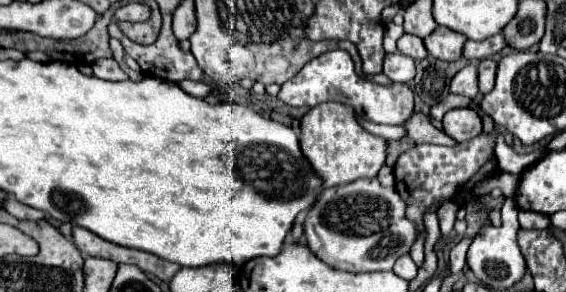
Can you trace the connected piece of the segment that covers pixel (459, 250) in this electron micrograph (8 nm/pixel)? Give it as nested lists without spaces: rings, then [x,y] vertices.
[[[475,235],[463,237],[463,239],[451,249],[451,273],[459,273],[459,271],[465,267],[465,253],[467,253],[467,249],[469,249],[473,237],[475,237]]]

